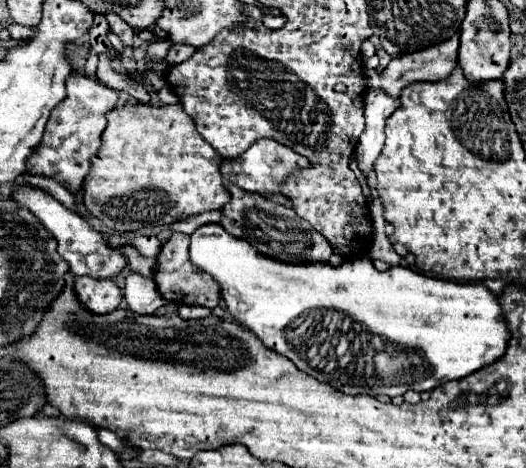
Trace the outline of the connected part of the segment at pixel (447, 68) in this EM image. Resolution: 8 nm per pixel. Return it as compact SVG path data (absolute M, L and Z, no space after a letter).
M455 35L455 37L451 37L449 41L431 45L431 47L427 47L427 49L393 57L383 71L365 69L363 79L365 79L365 83L367 83L367 89L383 89L389 97L399 99L401 89L403 89L405 85L413 83L413 81L437 81L437 79L445 79L445 77L449 77L449 73L451 73L453 67L457 65L457 47L459 47L459 37Z

